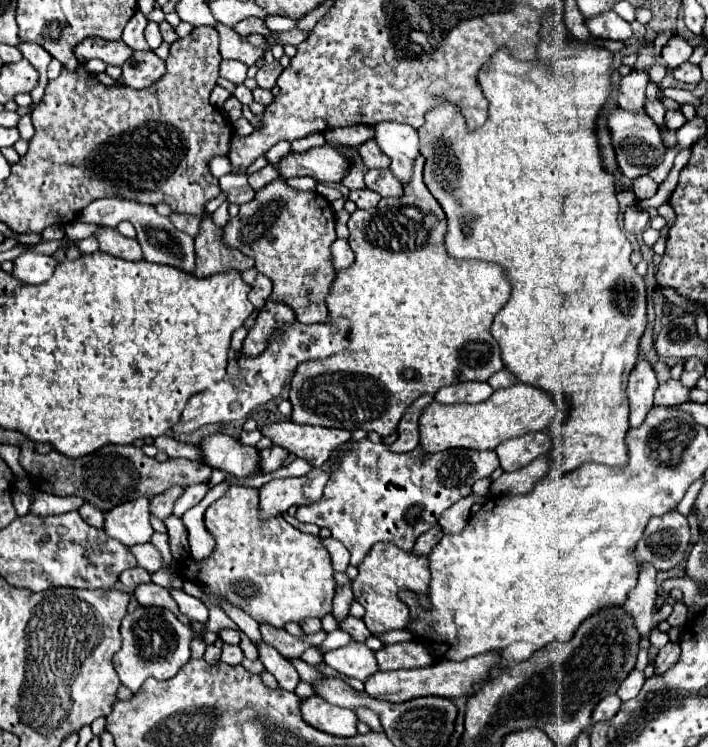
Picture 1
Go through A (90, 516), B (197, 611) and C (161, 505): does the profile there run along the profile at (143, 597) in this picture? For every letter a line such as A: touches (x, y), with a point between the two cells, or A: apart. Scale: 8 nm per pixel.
A: apart
B: touches (176, 602)
C: apart

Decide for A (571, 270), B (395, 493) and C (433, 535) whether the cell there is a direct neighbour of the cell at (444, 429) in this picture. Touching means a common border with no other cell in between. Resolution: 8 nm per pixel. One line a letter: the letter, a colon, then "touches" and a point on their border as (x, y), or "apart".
A: touches (551, 395)
B: touches (453, 447)
C: apart

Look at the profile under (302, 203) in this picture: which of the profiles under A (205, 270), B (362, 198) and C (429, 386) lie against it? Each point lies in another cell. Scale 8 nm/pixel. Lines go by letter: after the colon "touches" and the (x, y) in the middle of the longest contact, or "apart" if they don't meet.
A: touches (236, 249)
B: apart
C: touches (327, 294)

